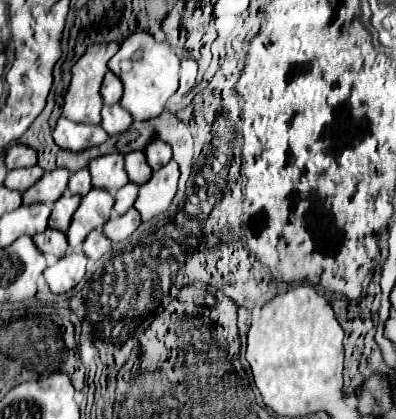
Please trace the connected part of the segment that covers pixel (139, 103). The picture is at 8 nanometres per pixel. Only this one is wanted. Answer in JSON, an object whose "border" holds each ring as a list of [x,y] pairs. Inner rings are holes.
{"border":[[[137,31],[131,33],[123,43],[117,55],[109,61],[109,69],[123,81],[123,97],[121,97],[121,107],[125,107],[133,119],[145,121],[153,119],[163,113],[167,99],[177,91],[179,87],[179,69],[169,69],[165,63],[167,61],[179,61],[179,57],[171,51],[167,43],[157,43],[149,33]]]}

